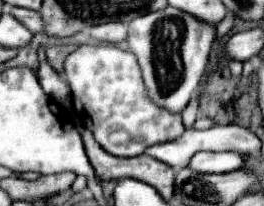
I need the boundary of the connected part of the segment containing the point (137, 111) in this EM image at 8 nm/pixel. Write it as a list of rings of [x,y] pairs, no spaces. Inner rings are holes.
[[[81,45],[67,57],[63,77],[71,85],[75,111],[83,117],[85,127],[95,135],[97,143],[111,155],[135,157],[135,155],[141,155],[147,147],[167,143],[185,131],[185,127],[181,123],[181,115],[173,115],[173,113],[165,111],[163,107],[153,105],[147,99],[145,85],[141,79],[141,69],[139,69],[139,63],[131,51],[119,49],[115,45],[97,45],[97,47]]]

